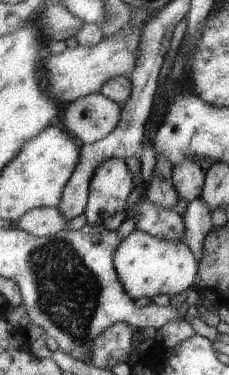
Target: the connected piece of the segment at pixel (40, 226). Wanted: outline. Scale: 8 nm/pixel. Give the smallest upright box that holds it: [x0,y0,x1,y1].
[16,207,67,236]

